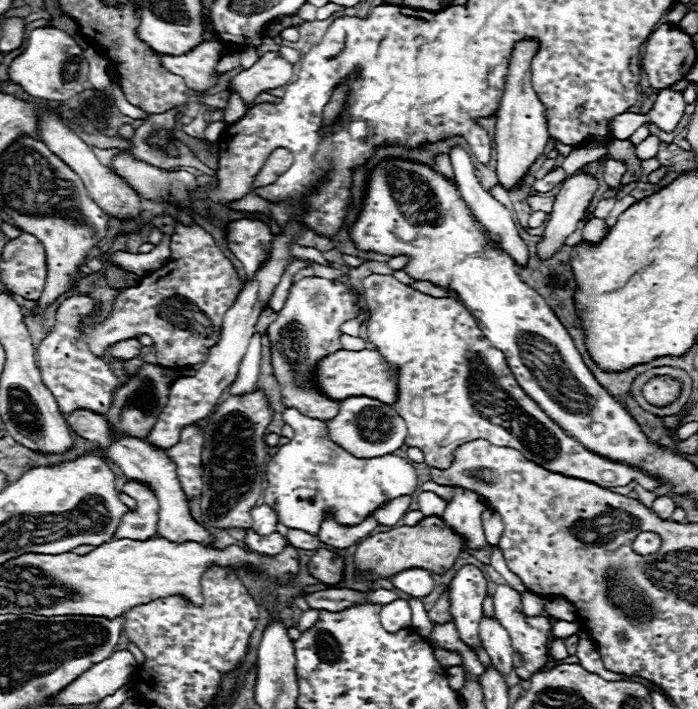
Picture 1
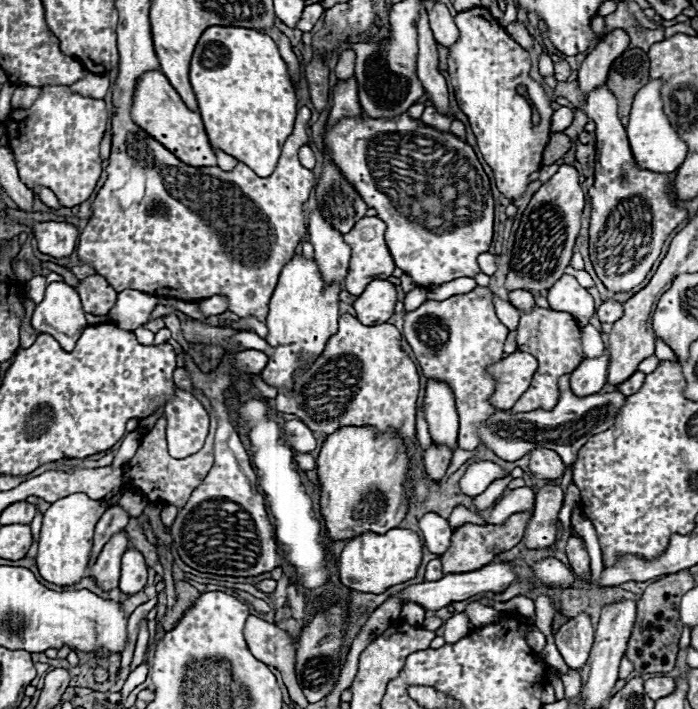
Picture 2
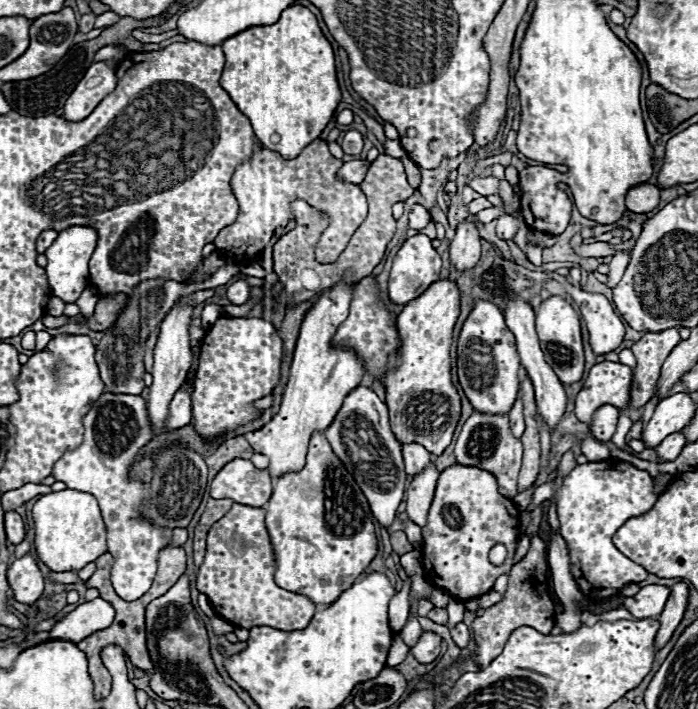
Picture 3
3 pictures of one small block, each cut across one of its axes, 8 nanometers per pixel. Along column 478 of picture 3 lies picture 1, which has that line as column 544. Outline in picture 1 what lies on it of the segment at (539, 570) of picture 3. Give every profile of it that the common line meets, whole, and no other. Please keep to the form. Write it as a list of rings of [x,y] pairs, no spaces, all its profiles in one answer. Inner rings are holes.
[[[508,584],[496,586],[496,592],[494,592],[494,612],[496,612],[498,622],[508,630],[508,636],[510,636],[510,642],[512,642],[512,666],[514,666],[514,672],[518,674],[520,680],[528,680],[534,672],[544,668],[546,662],[550,660],[548,644],[550,644],[550,628],[552,628],[552,624],[550,624],[550,620],[546,616],[532,616],[532,618],[528,618],[522,612],[522,598],[520,598],[520,594],[512,586],[508,586]]]

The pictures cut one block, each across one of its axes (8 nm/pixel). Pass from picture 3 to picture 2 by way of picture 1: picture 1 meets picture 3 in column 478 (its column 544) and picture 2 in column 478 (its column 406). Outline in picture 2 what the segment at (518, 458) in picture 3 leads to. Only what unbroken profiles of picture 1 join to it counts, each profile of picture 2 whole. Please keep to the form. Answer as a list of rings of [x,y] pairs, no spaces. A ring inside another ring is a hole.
[[[476,286],[468,294],[456,294],[456,296],[450,296],[446,300],[426,300],[420,308],[406,312],[402,334],[404,334],[406,342],[412,346],[414,356],[422,368],[422,374],[428,380],[446,382],[454,394],[459,417],[458,448],[462,448],[462,450],[478,448],[480,446],[480,436],[478,436],[480,424],[498,412],[490,404],[490,398],[496,392],[496,378],[486,368],[504,358],[504,340],[508,336],[508,328],[494,314],[490,288]]]

